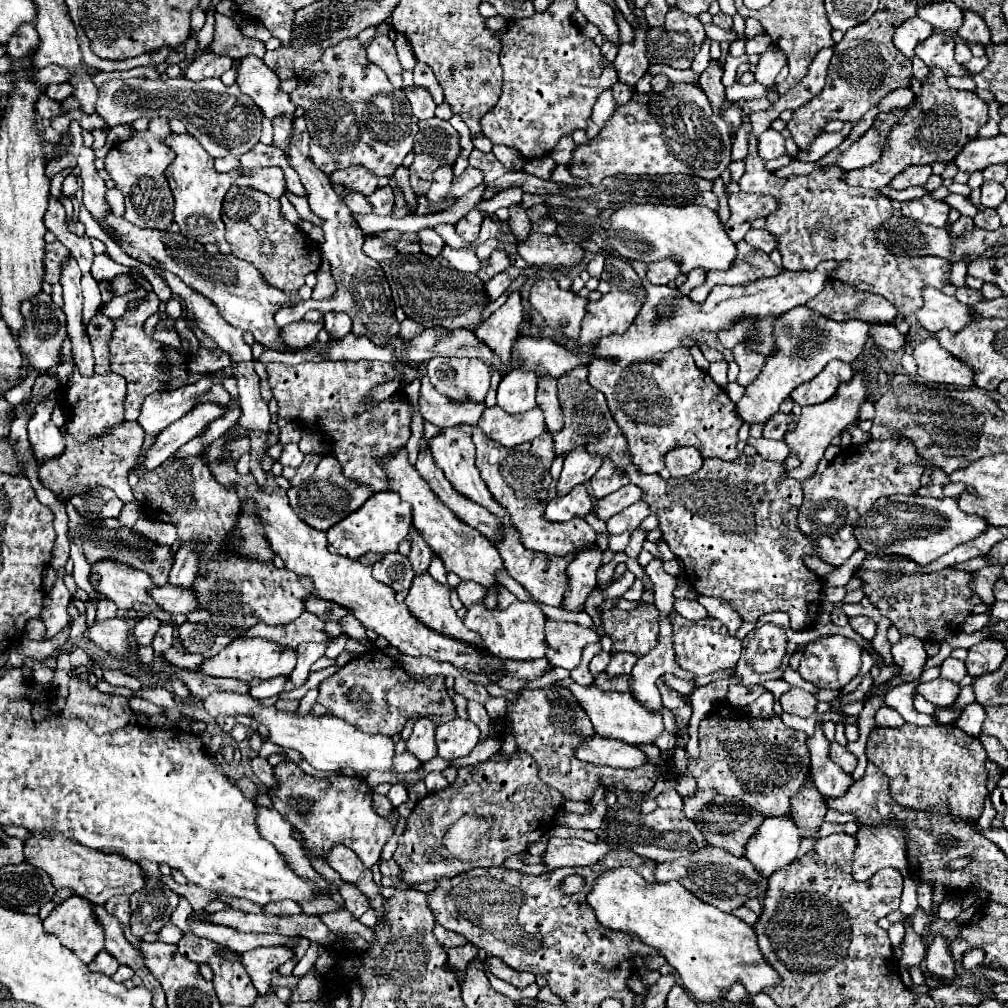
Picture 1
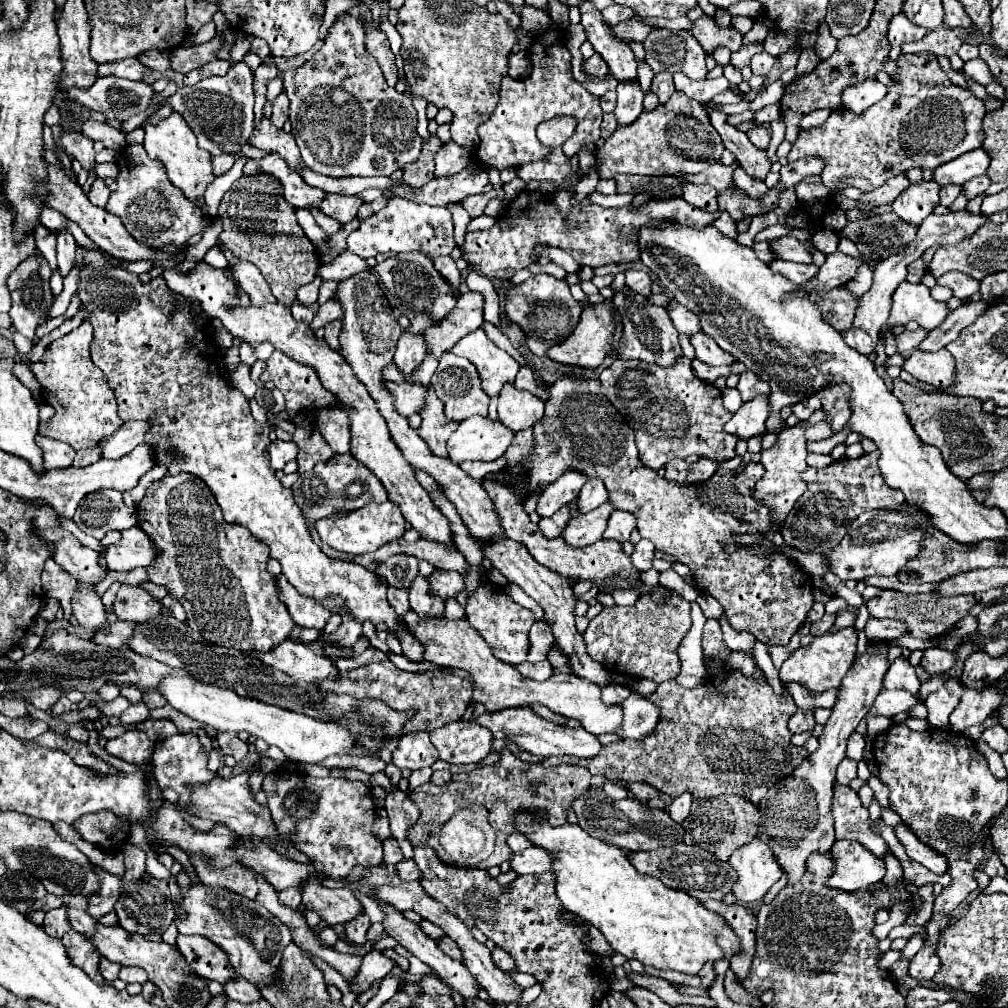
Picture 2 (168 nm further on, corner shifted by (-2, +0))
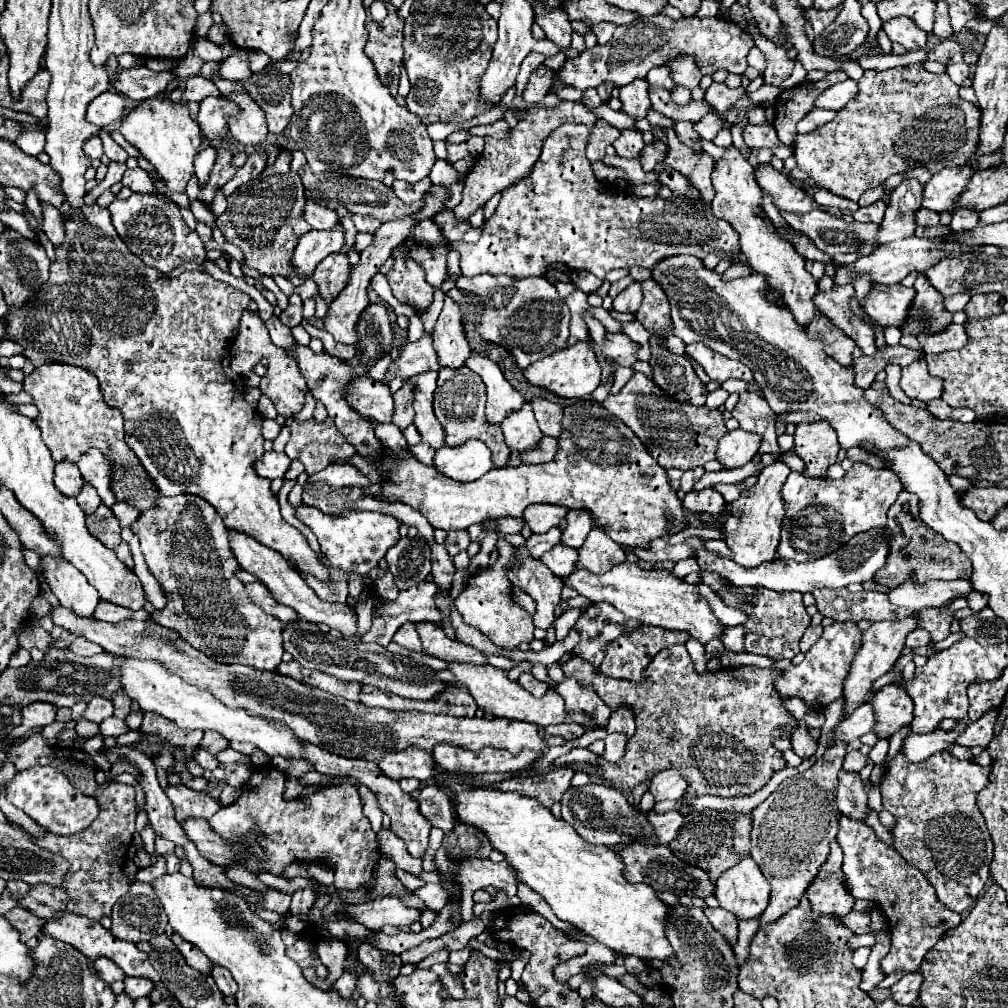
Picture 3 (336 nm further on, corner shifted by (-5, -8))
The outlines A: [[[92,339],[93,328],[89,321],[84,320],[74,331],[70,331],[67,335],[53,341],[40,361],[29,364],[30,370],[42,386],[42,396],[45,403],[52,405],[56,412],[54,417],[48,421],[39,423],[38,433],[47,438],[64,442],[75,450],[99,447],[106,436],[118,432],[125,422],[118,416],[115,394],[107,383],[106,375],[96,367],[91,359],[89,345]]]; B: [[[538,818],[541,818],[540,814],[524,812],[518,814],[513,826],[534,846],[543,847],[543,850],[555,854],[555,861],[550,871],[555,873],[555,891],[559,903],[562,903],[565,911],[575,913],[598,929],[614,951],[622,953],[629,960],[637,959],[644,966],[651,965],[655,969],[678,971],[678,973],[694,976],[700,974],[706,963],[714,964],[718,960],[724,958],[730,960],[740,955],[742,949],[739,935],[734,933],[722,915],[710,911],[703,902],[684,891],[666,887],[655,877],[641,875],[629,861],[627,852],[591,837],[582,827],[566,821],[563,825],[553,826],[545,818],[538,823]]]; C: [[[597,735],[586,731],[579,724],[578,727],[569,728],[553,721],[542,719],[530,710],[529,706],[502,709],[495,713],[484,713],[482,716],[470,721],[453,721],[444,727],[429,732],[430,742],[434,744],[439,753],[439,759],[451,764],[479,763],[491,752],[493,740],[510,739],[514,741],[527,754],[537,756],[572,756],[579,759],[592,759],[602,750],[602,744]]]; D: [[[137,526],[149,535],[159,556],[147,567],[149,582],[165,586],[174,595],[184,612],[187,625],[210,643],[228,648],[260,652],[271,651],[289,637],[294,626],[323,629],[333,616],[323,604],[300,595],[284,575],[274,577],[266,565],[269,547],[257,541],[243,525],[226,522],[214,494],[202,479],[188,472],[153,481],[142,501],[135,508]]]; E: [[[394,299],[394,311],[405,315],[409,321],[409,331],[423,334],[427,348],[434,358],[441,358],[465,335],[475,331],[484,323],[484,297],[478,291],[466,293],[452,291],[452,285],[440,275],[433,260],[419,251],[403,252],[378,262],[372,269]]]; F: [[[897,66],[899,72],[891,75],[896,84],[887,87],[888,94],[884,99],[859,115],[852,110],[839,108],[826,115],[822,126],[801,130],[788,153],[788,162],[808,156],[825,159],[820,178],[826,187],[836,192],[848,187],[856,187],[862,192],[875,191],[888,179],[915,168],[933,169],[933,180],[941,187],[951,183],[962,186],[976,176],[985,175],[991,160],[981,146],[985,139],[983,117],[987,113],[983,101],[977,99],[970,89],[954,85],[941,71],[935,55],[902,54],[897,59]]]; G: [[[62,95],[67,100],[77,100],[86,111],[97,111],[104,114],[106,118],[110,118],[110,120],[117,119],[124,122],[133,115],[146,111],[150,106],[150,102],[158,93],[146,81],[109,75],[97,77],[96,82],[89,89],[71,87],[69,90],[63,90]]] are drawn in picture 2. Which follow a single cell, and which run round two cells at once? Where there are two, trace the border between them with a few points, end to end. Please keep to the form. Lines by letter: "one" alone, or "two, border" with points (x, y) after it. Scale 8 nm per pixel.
A: one
B: one
C: two, border (474, 721), (484, 726), (494, 739)
D: two, border (275, 577), (274, 581), (278, 588), (278, 598), (289, 612), (295, 625)
E: two, border (461, 295), (454, 303), (453, 309), (443, 319), (428, 327), (423, 333)
F: two, border (980, 146), (967, 153), (962, 153), (933, 169)
G: one

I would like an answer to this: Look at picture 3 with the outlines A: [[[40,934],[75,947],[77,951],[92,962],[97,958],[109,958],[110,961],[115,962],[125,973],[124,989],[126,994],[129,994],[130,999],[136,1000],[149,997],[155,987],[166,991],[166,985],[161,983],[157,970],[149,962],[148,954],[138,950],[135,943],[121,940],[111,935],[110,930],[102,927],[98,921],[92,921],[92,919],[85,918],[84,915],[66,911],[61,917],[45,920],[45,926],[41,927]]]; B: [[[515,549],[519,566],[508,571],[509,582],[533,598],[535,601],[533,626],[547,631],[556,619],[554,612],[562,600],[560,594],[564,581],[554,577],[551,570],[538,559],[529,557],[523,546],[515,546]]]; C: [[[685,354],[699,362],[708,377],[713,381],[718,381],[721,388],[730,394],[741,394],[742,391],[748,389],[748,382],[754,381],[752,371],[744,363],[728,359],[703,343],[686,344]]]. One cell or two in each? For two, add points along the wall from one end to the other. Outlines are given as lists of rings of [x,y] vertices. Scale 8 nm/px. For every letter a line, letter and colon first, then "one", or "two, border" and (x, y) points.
A: two, border (126, 977), (144, 976), (149, 978), (156, 986)
B: one
C: two, border (747, 382), (740, 378), (729, 378), (720, 383)

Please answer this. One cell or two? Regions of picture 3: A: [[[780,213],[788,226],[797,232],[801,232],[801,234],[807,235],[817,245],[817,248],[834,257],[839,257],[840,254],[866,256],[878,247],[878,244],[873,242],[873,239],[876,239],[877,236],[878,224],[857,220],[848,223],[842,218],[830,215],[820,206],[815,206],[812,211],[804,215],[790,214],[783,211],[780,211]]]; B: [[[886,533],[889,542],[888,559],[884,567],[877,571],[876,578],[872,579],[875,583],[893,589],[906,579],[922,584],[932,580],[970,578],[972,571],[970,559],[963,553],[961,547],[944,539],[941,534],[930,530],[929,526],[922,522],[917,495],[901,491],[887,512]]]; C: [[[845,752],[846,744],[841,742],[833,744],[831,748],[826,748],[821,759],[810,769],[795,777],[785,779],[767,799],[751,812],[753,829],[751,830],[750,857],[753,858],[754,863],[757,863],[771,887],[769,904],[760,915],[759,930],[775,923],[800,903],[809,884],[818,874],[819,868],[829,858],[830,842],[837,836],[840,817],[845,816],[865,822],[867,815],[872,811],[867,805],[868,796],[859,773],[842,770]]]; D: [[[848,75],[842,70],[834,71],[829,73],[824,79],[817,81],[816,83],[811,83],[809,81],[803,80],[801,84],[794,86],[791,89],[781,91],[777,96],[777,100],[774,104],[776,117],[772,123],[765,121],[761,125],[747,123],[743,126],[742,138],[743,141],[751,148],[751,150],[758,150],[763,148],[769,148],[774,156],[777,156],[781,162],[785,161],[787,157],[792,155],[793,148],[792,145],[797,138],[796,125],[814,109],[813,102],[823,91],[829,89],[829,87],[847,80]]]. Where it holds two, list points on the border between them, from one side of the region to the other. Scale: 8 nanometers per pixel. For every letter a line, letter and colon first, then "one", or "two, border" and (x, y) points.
A: one
B: one
C: two, border (841, 769), (836, 776), (835, 802), (838, 811), (842, 815)
D: two, border (772, 123), (776, 136), (786, 145), (791, 146)

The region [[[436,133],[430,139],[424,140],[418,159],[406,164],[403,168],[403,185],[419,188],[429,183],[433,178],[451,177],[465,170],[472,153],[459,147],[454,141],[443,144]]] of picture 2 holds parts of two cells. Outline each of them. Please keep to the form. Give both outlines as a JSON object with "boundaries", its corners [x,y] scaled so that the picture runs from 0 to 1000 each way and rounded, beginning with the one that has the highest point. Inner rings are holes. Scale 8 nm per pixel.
{"boundaries":[[[[433,132],[427,134],[427,138],[421,139],[415,158],[410,162],[403,163],[400,167],[400,184],[416,187],[430,178],[432,168],[432,155],[439,142]]],[[[450,140],[439,143],[432,155],[432,168],[430,177],[447,176],[453,174],[456,170],[461,169],[468,152],[455,146]]]]}

